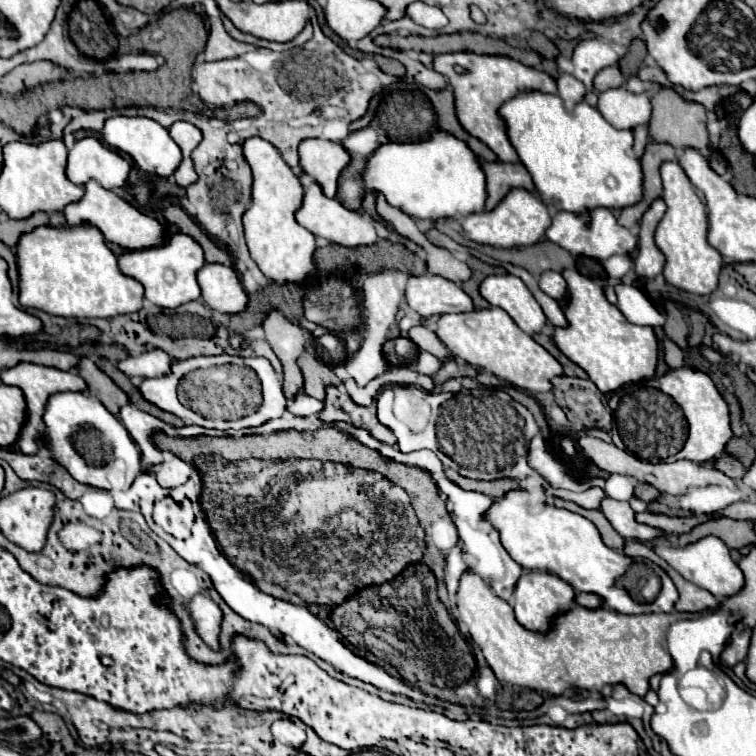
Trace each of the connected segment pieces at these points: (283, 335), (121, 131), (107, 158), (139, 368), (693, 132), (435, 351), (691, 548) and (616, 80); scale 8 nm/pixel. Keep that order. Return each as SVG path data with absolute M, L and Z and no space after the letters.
M279 310L269 312L263 322L263 330L269 346L283 364L283 392L287 398L293 398L303 390L303 374L297 366L297 358L305 350L303 330L297 324L289 322Z
M127 116L109 118L105 122L105 128L103 128L101 134L103 134L105 142L111 148L117 148L117 150L129 154L135 160L135 164L141 170L149 172L149 174L157 174L161 178L167 178L171 174L175 174L175 170L181 164L181 148L169 136L167 128L163 128L161 124L157 124L151 118L141 118L141 116L135 116L135 118L127 118Z
M83 138L69 150L67 178L77 186L85 186L87 180L95 178L103 188L113 190L125 184L129 168L129 162L115 150L95 138Z
M149 350L141 356L129 356L117 364L121 372L125 372L129 378L155 378L155 376L167 376L171 372L173 358L163 350Z
M663 88L651 98L651 106L653 106L651 126L647 124L651 140L671 144L673 148L689 148L689 146L699 148L701 142L707 142L707 116L705 116L705 108L701 104L685 102L673 90Z
M415 326L409 330L409 338L419 346L419 350L429 352L433 356L437 356L439 360L447 360L453 358L453 354L447 350L447 346L437 338L437 334L433 330L429 330L427 326Z
M707 536L707 538L701 538L699 542L695 544L689 544L685 548L671 548L671 546L655 546L653 548L671 568L675 568L685 580L693 582L695 586L703 588L703 590L709 590L715 598L719 600L725 600L733 594L737 594L743 584L745 584L745 576L741 572L741 568L733 562L733 558L729 556L729 548L715 536Z
M609 66L605 70L601 70L595 78L595 88L599 92L605 92L605 90L611 90L611 88L621 88L625 84L625 78L619 70L619 66Z

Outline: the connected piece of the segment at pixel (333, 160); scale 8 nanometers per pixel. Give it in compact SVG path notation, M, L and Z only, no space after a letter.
M309 138L299 144L299 164L323 188L327 198L335 198L337 178L349 164L349 154L339 142Z

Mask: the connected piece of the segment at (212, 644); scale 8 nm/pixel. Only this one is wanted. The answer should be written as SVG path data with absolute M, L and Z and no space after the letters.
M195 594L191 600L185 602L185 608L187 608L187 612L195 624L195 632L201 636L201 640L209 648L219 652L221 650L219 634L221 634L221 620L223 620L221 608L207 594Z

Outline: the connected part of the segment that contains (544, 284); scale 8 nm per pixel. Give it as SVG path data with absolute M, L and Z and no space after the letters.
M549 270L549 272L543 272L543 274L541 274L541 278L539 278L539 288L541 288L547 296L551 296L551 298L555 298L555 300L561 300L561 298L565 296L565 292L567 292L567 282L563 280L563 276L561 276L559 272Z

